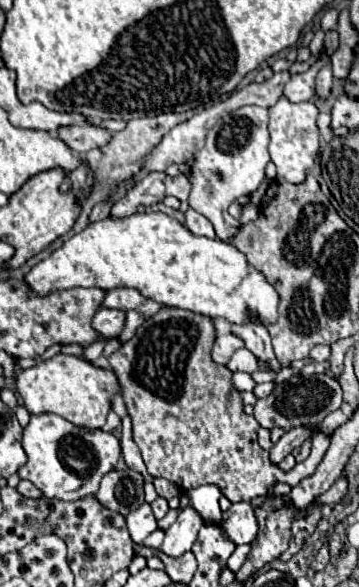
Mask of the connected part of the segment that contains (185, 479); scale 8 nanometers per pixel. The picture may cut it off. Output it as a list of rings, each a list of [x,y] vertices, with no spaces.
[[[161,307],[153,317],[149,317],[135,335],[121,345],[111,357],[109,365],[113,367],[119,383],[123,387],[123,399],[127,405],[127,413],[133,421],[133,439],[141,451],[147,473],[151,477],[165,477],[177,483],[179,489],[191,489],[207,483],[215,483],[221,487],[223,495],[231,501],[251,501],[253,497],[267,495],[277,483],[285,483],[295,487],[301,479],[315,473],[321,463],[329,437],[319,433],[313,437],[311,455],[297,463],[291,471],[283,471],[279,465],[271,463],[271,457],[257,443],[259,423],[253,415],[243,411],[241,393],[233,387],[233,373],[227,371],[225,365],[217,365],[211,359],[211,347],[215,341],[215,325],[213,319],[205,315],[195,315],[193,311],[183,311],[177,307]]]

